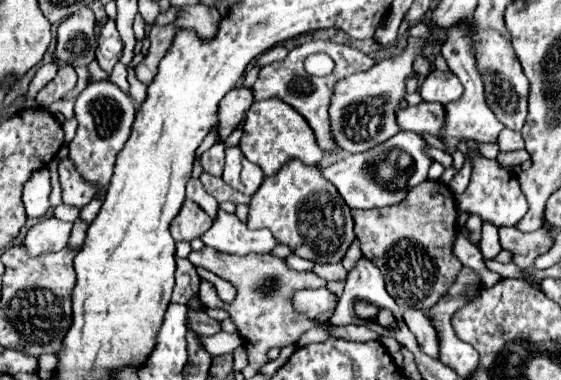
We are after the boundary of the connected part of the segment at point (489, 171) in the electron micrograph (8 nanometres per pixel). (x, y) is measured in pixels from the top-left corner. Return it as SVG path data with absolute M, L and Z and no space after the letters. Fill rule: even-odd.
M472 150L470 156L472 156L472 178L468 188L457 197L458 209L474 212L482 220L492 222L494 226L516 226L516 222L528 212L528 202L520 190L516 174L502 170L496 160L488 160Z

